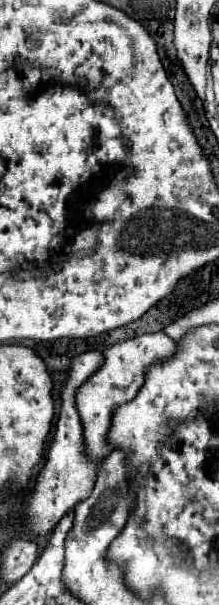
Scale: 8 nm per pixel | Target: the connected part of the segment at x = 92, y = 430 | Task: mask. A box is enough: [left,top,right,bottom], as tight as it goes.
[77,331,179,461]

